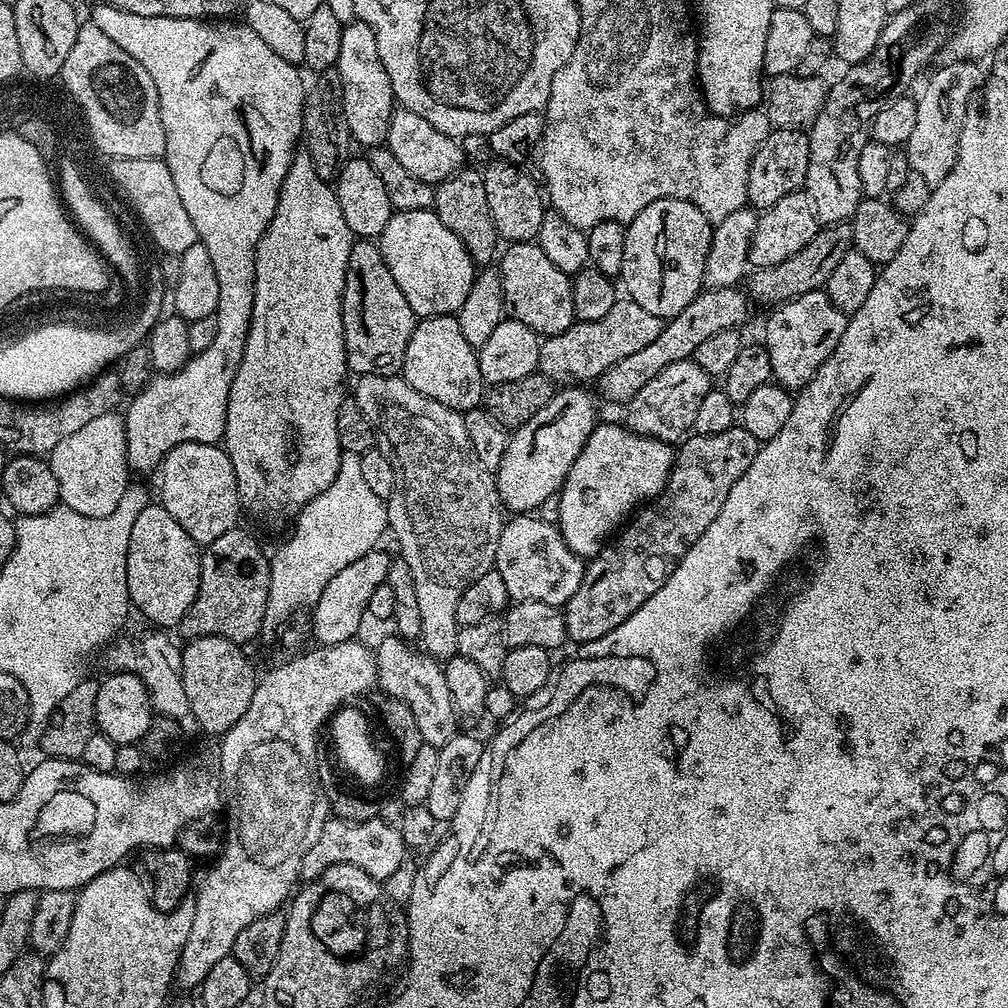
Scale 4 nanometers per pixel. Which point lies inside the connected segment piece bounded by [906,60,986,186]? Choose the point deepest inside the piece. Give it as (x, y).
(932, 149)

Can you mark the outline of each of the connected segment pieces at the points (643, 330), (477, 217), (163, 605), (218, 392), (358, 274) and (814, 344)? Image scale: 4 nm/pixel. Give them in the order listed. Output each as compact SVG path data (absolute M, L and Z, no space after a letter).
M627 298L617 299L616 305L606 313L606 318L598 318L598 322L574 322L566 330L562 330L562 334L543 337L538 350L538 371L546 378L550 378L556 386L588 382L584 380L599 381L600 376L606 370L610 370L610 366L622 362L622 358L630 358L630 354L635 354L637 350L650 346L650 342L654 342L654 338L658 338L658 334L664 332L664 325L665 321L661 317L650 314L650 310L642 310L638 302Z
M465 166L435 185L434 211L442 226L446 226L446 230L454 230L454 234L458 234L462 246L466 246L466 250L472 255L472 261L477 266L488 266L497 259L498 237L494 218L490 218L490 202L486 202L486 182L483 175L475 171L475 167Z
M149 502L146 510L138 514L138 519L134 521L134 530L130 530L130 550L126 554L126 582L128 583L128 599L131 607L136 608L146 619L160 630L172 630L184 621L190 606L196 600L196 595L200 589L200 558L201 549L170 518L170 514L159 502Z
M100 2L100 5L93 10L90 16L90 22L106 34L134 62L142 62L146 74L154 78L154 86L158 90L158 102L160 103L160 113L162 114L162 130L166 130L166 150L163 160L168 164L170 175L174 177L174 186L178 190L178 198L182 198L182 206L186 206L186 214L190 214L190 222L194 222L196 239L202 246L206 246L206 251L210 253L210 262L214 262L214 275L218 277L218 306L216 307L216 321L218 330L214 334L214 342L206 350L192 354L184 366L176 373L166 373L164 375L153 375L146 385L140 391L137 391L132 401L128 404L128 412L123 413L124 429L126 430L126 442L128 443L128 467L133 473L152 472L155 473L160 467L160 462L174 446L185 444L186 442L202 442L203 444L220 444L224 439L226 430L226 406L230 398L230 386L234 382L234 374L242 362L242 354L246 350L246 338L250 330L252 321L252 311L254 310L254 282L256 281L256 251L258 242L270 226L274 218L274 210L278 206L278 198L282 190L282 182L286 178L286 172L290 170L292 158L298 151L298 145L302 140L303 133L303 106L306 93L306 83L300 77L301 69L297 65L286 62L286 58L278 58L254 30L250 30L247 23L228 24L232 22L209 22L207 19L183 20L177 16L143 16L142 14L130 14L126 10L118 10L106 2Z
M372 238L357 239L350 250L342 298L344 349L349 373L357 377L400 376L404 371L406 346L417 319L410 310L410 302L406 302L402 290L398 290L398 282L394 282L386 258L382 258L379 243Z
M827 291L802 294L793 300L773 307L764 324L762 343L766 354L770 354L770 370L772 380L789 390L805 388L814 374L834 354L834 346L842 342L842 334L846 334L848 316L834 302L830 302Z

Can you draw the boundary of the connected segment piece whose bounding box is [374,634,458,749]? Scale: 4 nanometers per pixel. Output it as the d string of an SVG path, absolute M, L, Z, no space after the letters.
M389 634L380 645L375 645L376 679L387 695L410 706L425 744L438 749L450 742L450 738L458 731L456 711L450 702L450 686L446 686L446 674L441 661L419 647L412 647L416 646L410 646L409 641L395 634Z

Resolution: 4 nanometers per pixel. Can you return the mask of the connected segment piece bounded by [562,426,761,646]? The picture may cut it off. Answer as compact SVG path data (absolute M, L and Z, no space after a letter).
M743 426L722 430L722 434L692 434L679 445L681 448L675 453L672 472L668 475L668 484L663 492L647 506L641 507L635 519L615 539L605 544L597 556L587 561L578 590L574 590L567 604L563 605L568 640L574 642L573 645L589 644L610 634L610 630L622 626L622 622L626 622L626 618L630 618L630 614L634 614L638 606L642 606L651 596L658 594L658 590L670 578L686 550L690 550L690 546L694 546L694 542L698 542L698 538L706 534L706 526L710 526L710 522L718 518L718 510L722 510L726 494L730 494L734 482L738 482L738 478L746 474L750 462L754 462L754 458L760 452L760 445L761 441L756 440L754 434L750 434L750 430Z

